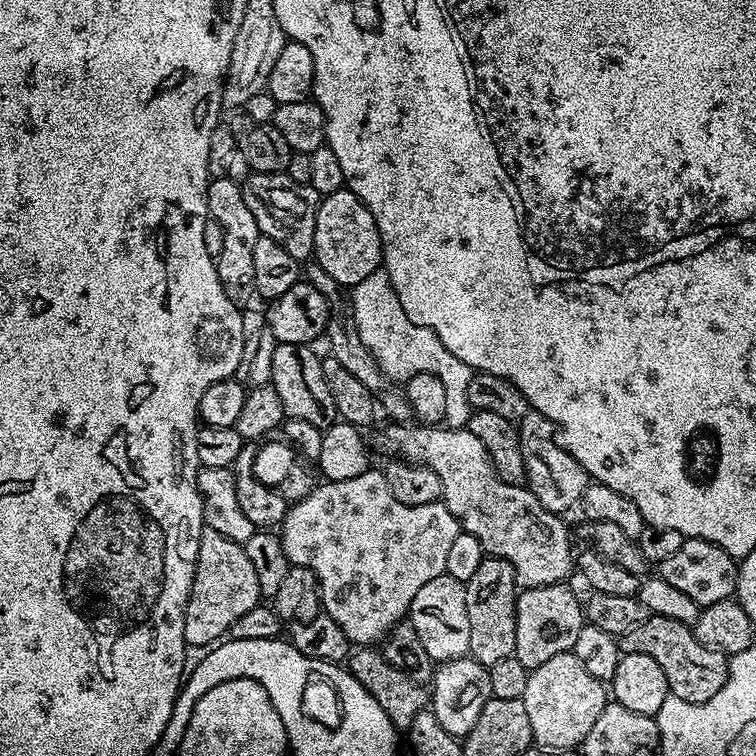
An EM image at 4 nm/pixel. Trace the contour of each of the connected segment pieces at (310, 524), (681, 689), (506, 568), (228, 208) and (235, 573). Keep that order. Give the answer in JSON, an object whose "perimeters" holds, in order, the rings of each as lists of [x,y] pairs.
{"perimeters":[[[[369,470],[358,474],[358,478],[346,478],[346,482],[317,483],[309,496],[289,507],[278,535],[289,565],[309,568],[316,576],[323,611],[342,626],[349,645],[376,646],[394,625],[407,617],[414,594],[418,594],[426,582],[445,575],[450,546],[461,531],[460,523],[442,502],[402,506],[402,502],[390,494],[383,471]]],[[[650,614],[646,622],[634,626],[634,630],[619,637],[619,642],[621,653],[646,654],[654,658],[654,662],[662,666],[662,674],[666,674],[669,693],[682,698],[682,702],[706,702],[706,698],[714,698],[728,677],[728,657],[718,650],[702,646],[691,627],[674,622],[674,618]]],[[[496,556],[484,558],[478,570],[471,575],[466,590],[466,614],[470,617],[470,646],[468,655],[485,668],[502,662],[502,658],[516,655],[516,598],[518,585],[516,571],[510,562]]],[[[227,175],[209,179],[208,214],[222,228],[222,252],[215,258],[222,290],[226,294],[226,298],[237,306],[251,305],[256,296],[254,245],[258,242],[260,231],[258,222],[254,222],[254,214],[250,214],[246,201],[242,198],[240,184],[232,181]]],[[[205,527],[198,546],[194,582],[184,611],[185,645],[192,647],[193,644],[199,650],[215,645],[231,633],[234,622],[238,622],[242,614],[261,603],[258,574],[250,558],[246,558],[243,544],[230,542],[230,538],[222,538],[218,530]]]]}

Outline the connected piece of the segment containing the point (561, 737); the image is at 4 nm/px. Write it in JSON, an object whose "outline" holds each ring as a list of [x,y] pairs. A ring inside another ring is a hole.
{"outline":[[[571,651],[554,654],[554,658],[529,671],[523,702],[530,718],[532,738],[537,745],[579,749],[586,734],[590,734],[594,722],[598,722],[598,714],[602,714],[602,710],[610,703],[610,696],[605,681],[587,672],[586,666],[582,666],[582,662],[578,662]]]}

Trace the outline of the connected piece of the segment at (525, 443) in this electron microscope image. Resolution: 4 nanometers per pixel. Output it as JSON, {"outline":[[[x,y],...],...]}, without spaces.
{"outline":[[[528,411],[518,421],[520,445],[522,446],[522,462],[524,463],[524,478],[526,486],[546,506],[546,510],[557,514],[564,514],[567,508],[572,508],[584,499],[584,492],[588,489],[590,477],[572,455],[565,450],[558,439],[558,429],[541,412]]]}

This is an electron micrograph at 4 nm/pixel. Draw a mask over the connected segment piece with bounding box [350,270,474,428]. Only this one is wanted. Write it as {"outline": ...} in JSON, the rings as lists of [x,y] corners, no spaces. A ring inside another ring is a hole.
{"outline":[[[384,271],[362,278],[362,282],[351,289],[350,299],[358,338],[362,338],[362,346],[370,350],[382,374],[392,382],[407,382],[414,378],[414,374],[434,374],[446,389],[444,424],[450,428],[465,427],[474,411],[468,401],[468,387],[474,370],[466,366],[466,362],[454,358],[454,354],[442,346],[442,338],[438,338],[434,330],[418,326],[418,322],[410,322],[410,318],[406,318],[406,310],[402,310],[402,302],[398,302],[398,294],[394,294],[394,286]]]}

